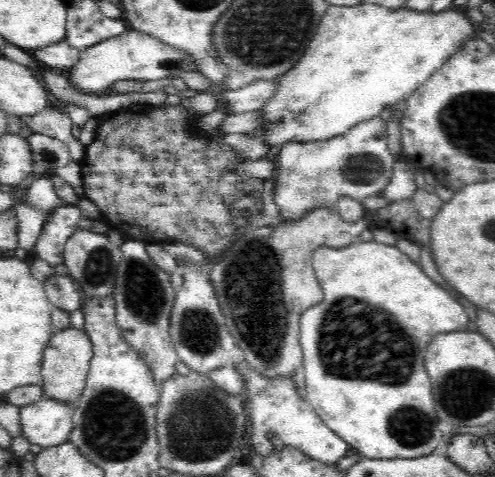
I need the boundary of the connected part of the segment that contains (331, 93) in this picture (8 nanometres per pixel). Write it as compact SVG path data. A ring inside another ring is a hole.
M377 4L330 5L304 56L286 74L279 76L277 89L271 99L261 106L263 127L249 136L258 138L269 148L340 136L354 124L379 116L386 106L406 100L448 57L462 50L474 34L474 24L458 10L416 12L408 10L404 4L400 10L390 10Z

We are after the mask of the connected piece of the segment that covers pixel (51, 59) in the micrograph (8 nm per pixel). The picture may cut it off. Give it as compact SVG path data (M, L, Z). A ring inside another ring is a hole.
M58 41L47 47L36 49L31 55L49 70L71 69L80 58L82 50L74 48L68 41Z

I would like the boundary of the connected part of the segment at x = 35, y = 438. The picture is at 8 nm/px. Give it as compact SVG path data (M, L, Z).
M43 397L19 413L22 436L31 444L48 448L69 440L73 428L70 404Z

